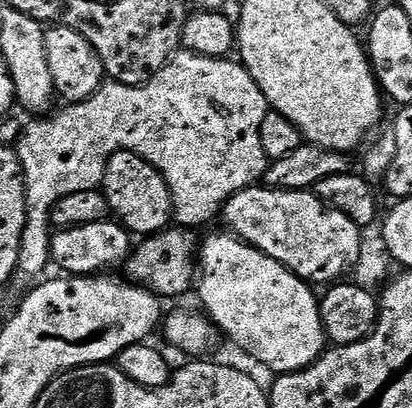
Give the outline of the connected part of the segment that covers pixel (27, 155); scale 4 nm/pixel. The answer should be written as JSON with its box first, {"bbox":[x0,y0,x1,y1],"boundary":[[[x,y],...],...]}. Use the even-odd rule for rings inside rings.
{"bbox":[17,52,269,279],"boundary":[[[179,52],[145,86],[126,86],[107,80],[96,94],[89,96],[89,100],[73,102],[62,108],[64,110],[56,109],[50,116],[31,120],[17,145],[23,182],[27,185],[27,219],[19,249],[20,275],[28,274],[38,279],[38,274],[52,265],[52,208],[63,197],[75,192],[100,189],[107,161],[116,150],[128,150],[141,156],[163,174],[171,193],[173,222],[179,228],[196,228],[214,218],[216,221],[223,213],[223,205],[237,192],[256,185],[269,165],[265,148],[261,148],[261,120],[265,120],[269,109],[267,101],[253,76],[230,57],[206,58],[200,54]]]}

